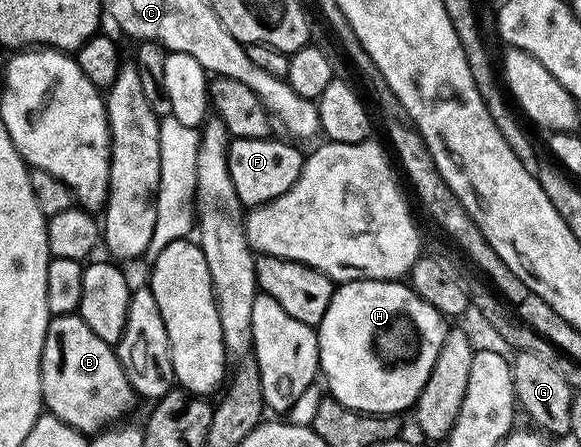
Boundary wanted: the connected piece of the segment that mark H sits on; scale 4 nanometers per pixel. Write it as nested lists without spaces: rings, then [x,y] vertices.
[[[405,280],[393,281],[343,281],[337,286],[332,295],[332,303],[328,303],[328,311],[324,311],[324,319],[316,326],[318,334],[318,363],[325,388],[329,396],[333,397],[344,407],[355,409],[358,413],[396,413],[401,414],[402,409],[409,410],[417,401],[420,391],[424,391],[424,383],[428,383],[428,375],[432,375],[432,367],[436,367],[436,355],[440,355],[440,347],[444,347],[444,339],[448,332],[447,318],[443,317],[432,303],[424,303],[420,295],[411,289]]]

